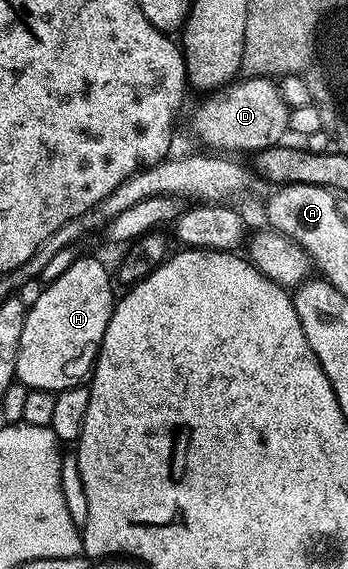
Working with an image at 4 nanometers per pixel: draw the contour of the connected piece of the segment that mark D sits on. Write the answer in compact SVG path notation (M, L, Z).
M245 77L242 83L230 82L204 96L205 99L193 111L189 127L202 143L202 148L213 153L237 153L233 151L265 151L276 147L287 135L291 108L285 103L279 87L269 77Z

